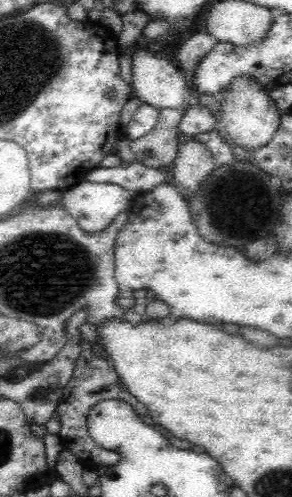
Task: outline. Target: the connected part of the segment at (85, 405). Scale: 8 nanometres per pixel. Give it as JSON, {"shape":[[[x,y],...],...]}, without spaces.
{"shape":[[[85,338],[79,340],[81,353],[72,372],[72,376],[65,388],[64,396],[61,402],[55,406],[53,416],[59,421],[60,428],[57,433],[62,445],[65,449],[69,449],[76,454],[85,464],[94,465],[107,464],[114,465],[121,460],[121,455],[114,450],[101,447],[90,435],[87,426],[87,413],[102,400],[119,399],[129,403],[135,409],[137,414],[146,414],[147,407],[143,403],[137,401],[129,392],[125,391],[123,383],[119,381],[117,373],[113,370],[113,365],[102,356],[93,353],[93,343]]]}

